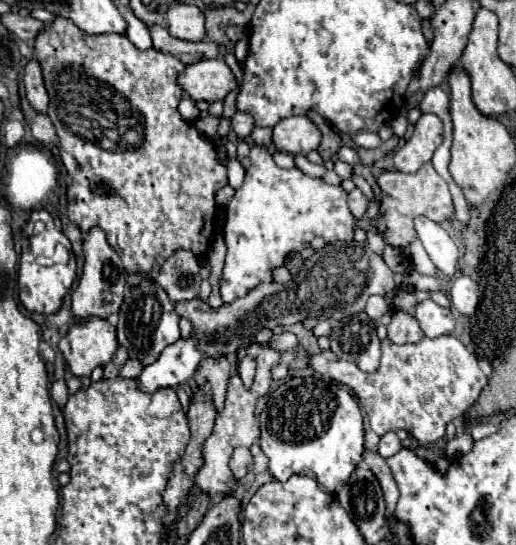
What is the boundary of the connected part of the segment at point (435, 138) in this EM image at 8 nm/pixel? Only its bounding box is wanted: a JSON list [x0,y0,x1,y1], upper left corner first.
[394,113,442,173]

